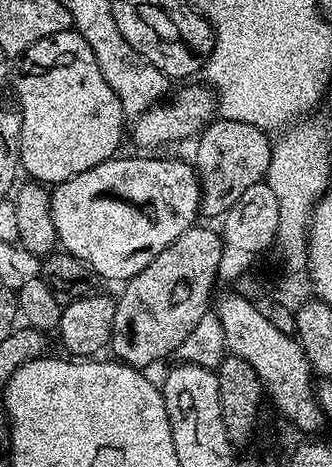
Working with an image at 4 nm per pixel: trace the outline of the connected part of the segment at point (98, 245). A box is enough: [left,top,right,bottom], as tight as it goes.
[50,157,201,281]

